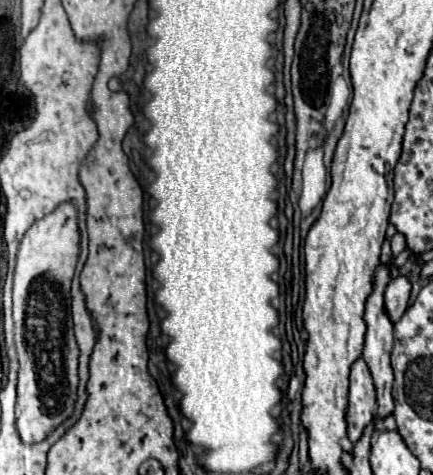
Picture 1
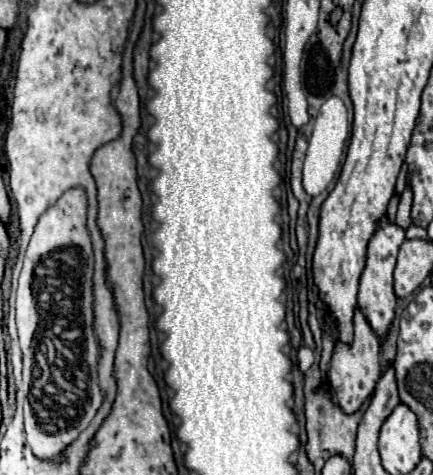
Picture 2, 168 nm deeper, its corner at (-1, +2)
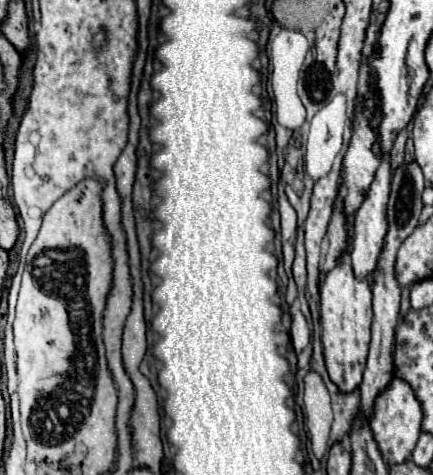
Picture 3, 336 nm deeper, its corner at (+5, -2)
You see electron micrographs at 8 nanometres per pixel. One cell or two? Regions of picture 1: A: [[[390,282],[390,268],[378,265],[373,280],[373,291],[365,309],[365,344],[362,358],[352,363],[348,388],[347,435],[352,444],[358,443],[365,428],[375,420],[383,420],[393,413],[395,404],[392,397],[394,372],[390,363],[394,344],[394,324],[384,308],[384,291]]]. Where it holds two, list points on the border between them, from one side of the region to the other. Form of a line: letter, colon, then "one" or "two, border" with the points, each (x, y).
A: two, border (362, 358), (370, 372), (375, 389), (376, 419)

